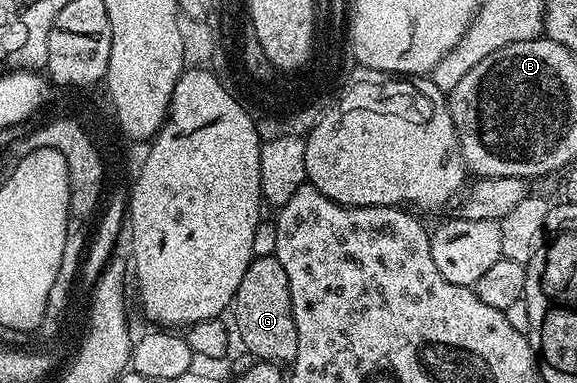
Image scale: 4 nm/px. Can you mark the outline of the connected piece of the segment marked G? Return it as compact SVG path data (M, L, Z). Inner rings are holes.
M276 256L254 257L247 272L243 272L243 280L239 280L239 288L233 297L232 314L236 337L237 334L241 337L246 352L254 354L254 359L278 364L292 363L295 348L299 348L299 336L295 332L287 272L283 272L283 264L279 264Z

